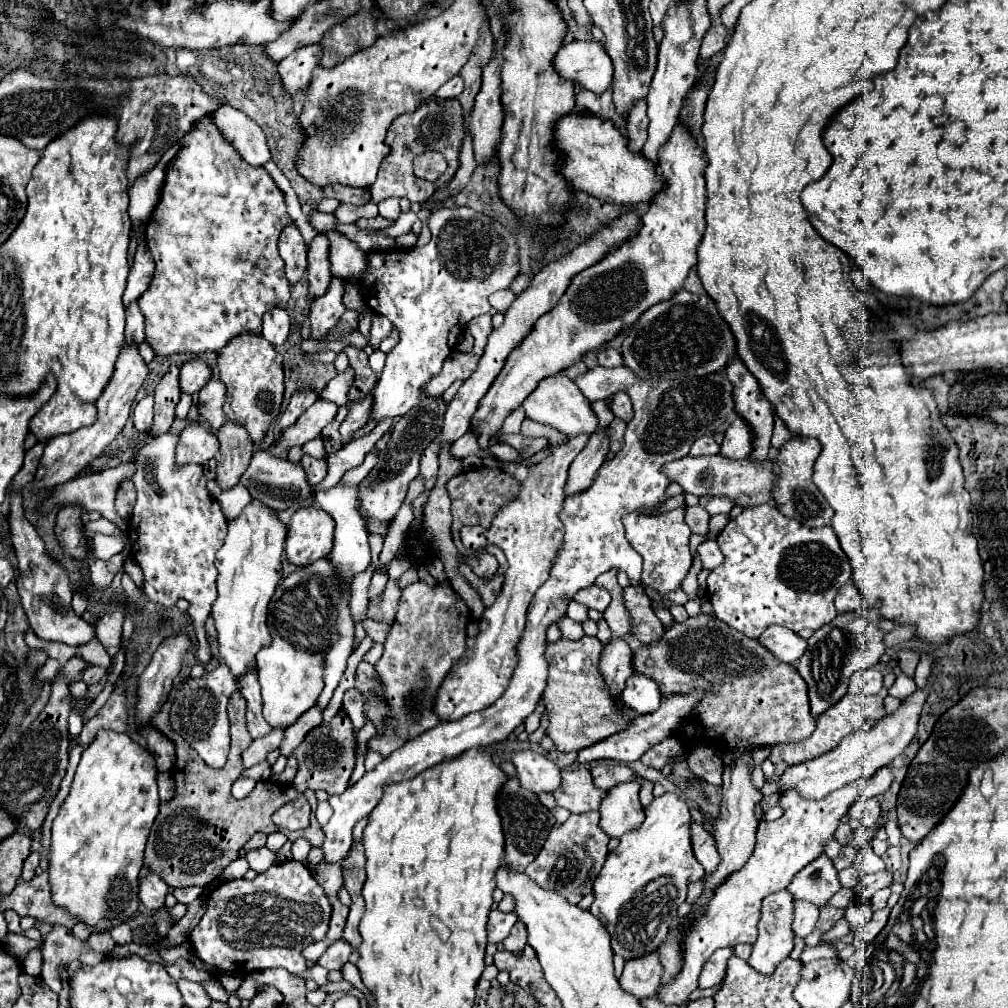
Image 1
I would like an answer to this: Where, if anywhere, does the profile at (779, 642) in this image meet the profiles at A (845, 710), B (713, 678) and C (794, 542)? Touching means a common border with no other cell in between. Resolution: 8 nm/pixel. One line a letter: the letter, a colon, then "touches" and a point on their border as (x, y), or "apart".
A: apart
B: touches (774, 654)
C: touches (778, 625)

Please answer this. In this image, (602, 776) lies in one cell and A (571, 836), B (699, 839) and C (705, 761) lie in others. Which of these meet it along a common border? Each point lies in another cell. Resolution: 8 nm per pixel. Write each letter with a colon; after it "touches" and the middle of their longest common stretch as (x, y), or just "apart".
A: apart
B: apart
C: apart

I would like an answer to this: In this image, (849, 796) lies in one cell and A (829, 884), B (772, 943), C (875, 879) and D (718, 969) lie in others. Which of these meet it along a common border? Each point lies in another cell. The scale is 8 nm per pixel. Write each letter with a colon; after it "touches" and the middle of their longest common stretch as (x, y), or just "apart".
A: touches (802, 868)
B: touches (760, 912)
C: apart
D: touches (707, 959)

